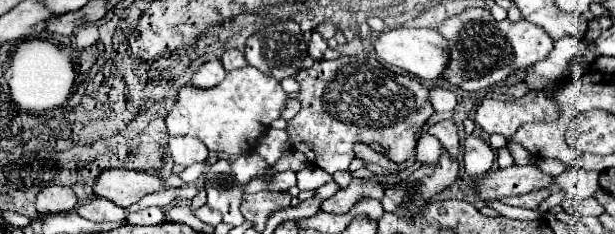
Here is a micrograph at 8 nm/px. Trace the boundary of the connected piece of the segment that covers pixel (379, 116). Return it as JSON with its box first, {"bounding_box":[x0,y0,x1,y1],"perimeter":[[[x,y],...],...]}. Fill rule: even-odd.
{"bounding_box":[287,55,435,175],"perimeter":[[[373,55],[315,61],[313,67],[295,75],[301,85],[301,111],[289,119],[287,133],[291,149],[301,151],[329,175],[349,169],[357,143],[377,143],[389,161],[401,165],[415,155],[415,143],[423,123],[435,113],[427,95],[429,89],[415,77],[393,73]]]}

